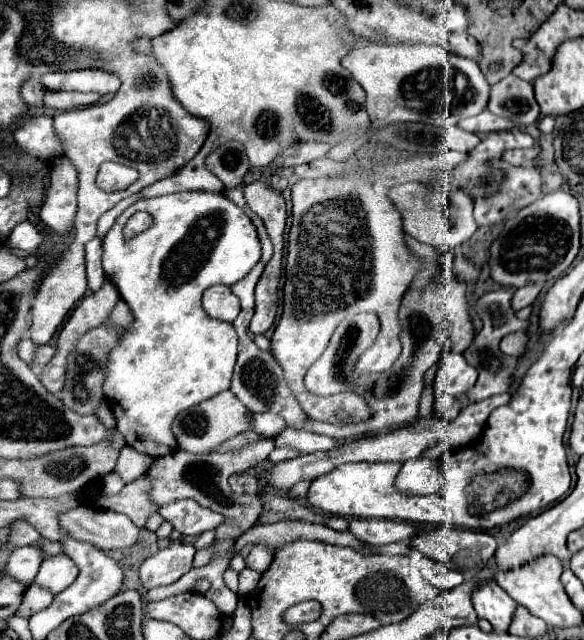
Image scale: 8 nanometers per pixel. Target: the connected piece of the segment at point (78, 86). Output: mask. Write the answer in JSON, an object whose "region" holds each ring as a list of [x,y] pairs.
{"region":[[[86,69],[86,71],[70,71],[70,73],[46,73],[42,77],[42,85],[50,91],[94,91],[100,95],[116,93],[120,87],[120,79],[116,75]]]}

